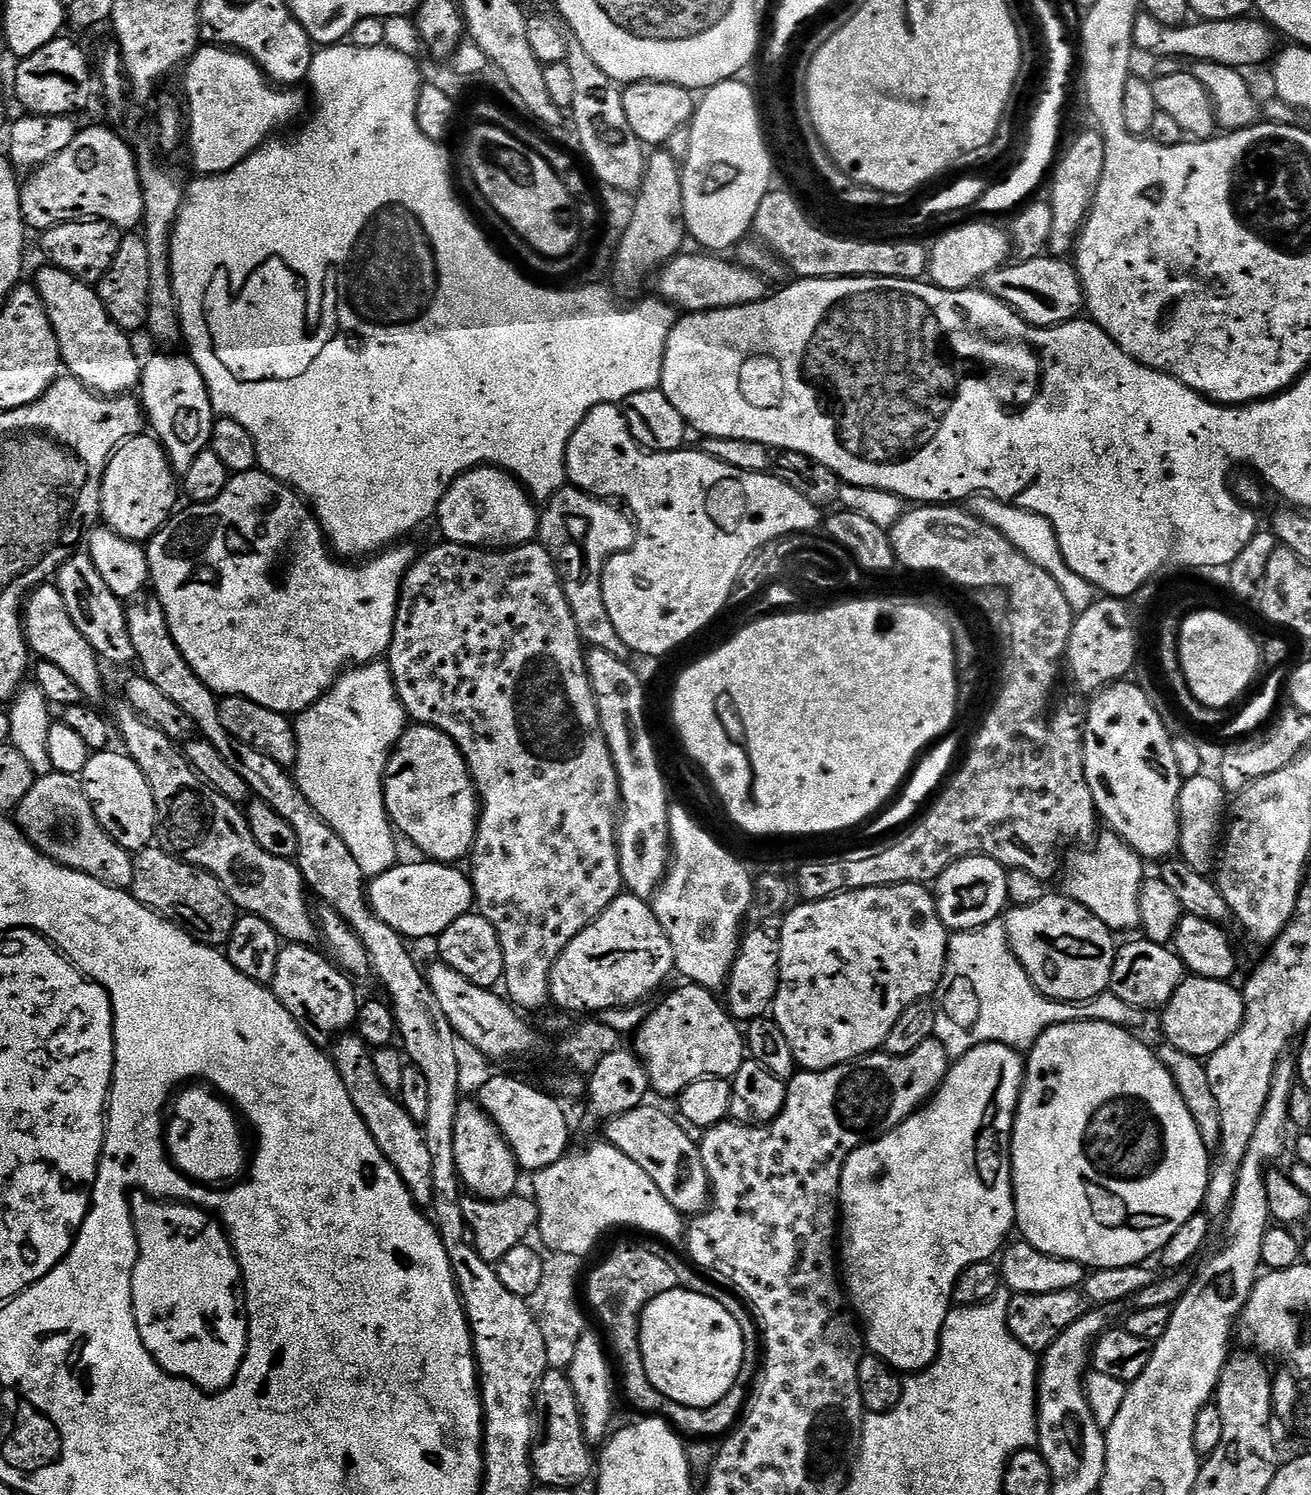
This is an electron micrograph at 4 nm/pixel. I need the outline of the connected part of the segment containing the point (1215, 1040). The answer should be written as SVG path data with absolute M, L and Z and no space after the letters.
M1189 975L1174 990L1168 1004L1164 1005L1159 1013L1159 1016L1161 1015L1160 1028L1164 1031L1163 1039L1170 1046L1178 1046L1178 1050L1183 1050L1185 1054L1201 1058L1207 1058L1218 1050L1222 1050L1222 1046L1226 1046L1226 1042L1230 1042L1230 1038L1234 1038L1234 1034L1238 1034L1244 1017L1244 998L1241 989L1239 987L1231 988L1232 986L1227 980L1211 980Z

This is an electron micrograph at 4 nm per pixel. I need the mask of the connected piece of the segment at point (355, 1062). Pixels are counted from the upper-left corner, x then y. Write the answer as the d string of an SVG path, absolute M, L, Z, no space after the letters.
M340 1034L331 1045L330 1055L333 1066L342 1078L342 1086L346 1086L346 1094L350 1094L350 1102L354 1102L354 1110L358 1110L366 1122L386 1162L398 1170L398 1178L402 1178L417 1206L431 1205L434 1198L434 1162L430 1159L430 1150L424 1141L424 1129L418 1121L410 1118L404 1105L382 1086L378 1074L374 1074L368 1045L355 1034Z

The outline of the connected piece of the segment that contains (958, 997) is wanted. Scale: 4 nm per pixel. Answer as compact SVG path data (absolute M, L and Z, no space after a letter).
M1003 919L990 922L986 926L978 926L974 930L957 932L949 939L948 961L940 985L934 993L934 1007L935 1039L942 1042L942 1046L952 1058L965 1056L971 1048L979 1044L1005 1044L1017 1050L1024 1050L1035 1044L1037 1038L1055 1024L1069 1024L1079 1020L1106 1022L1119 1028L1140 1030L1136 1028L1143 1026L1145 1016L1141 1009L1130 1006L1130 1002L1122 1002L1122 998L1115 996L1111 990L1082 1002L1051 1000L1049 996L1043 996L1030 982L1026 970L1022 970L1018 958L1012 952L1012 947L1008 945Z

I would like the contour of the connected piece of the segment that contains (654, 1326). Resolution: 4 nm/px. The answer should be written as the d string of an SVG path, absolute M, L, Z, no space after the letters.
M681 1286L666 1294L658 1294L644 1307L640 1315L640 1363L646 1370L648 1381L675 1404L709 1408L726 1398L736 1384L746 1362L746 1345L738 1322L734 1322L734 1314L726 1310L723 1302L704 1292L687 1292L686 1288Z

